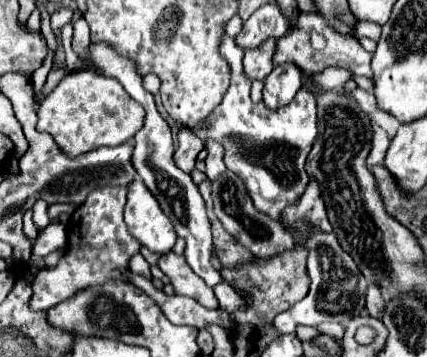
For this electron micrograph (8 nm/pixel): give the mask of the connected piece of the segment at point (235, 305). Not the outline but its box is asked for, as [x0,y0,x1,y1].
[215,281,247,313]

